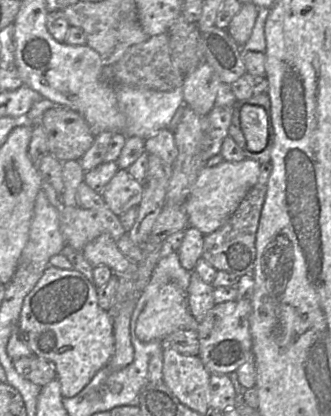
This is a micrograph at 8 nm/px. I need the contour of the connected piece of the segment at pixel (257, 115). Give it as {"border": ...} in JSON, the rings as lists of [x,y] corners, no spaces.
{"border":[[[240,105],[240,126],[250,151],[260,152],[268,143],[268,114],[259,105]]]}

